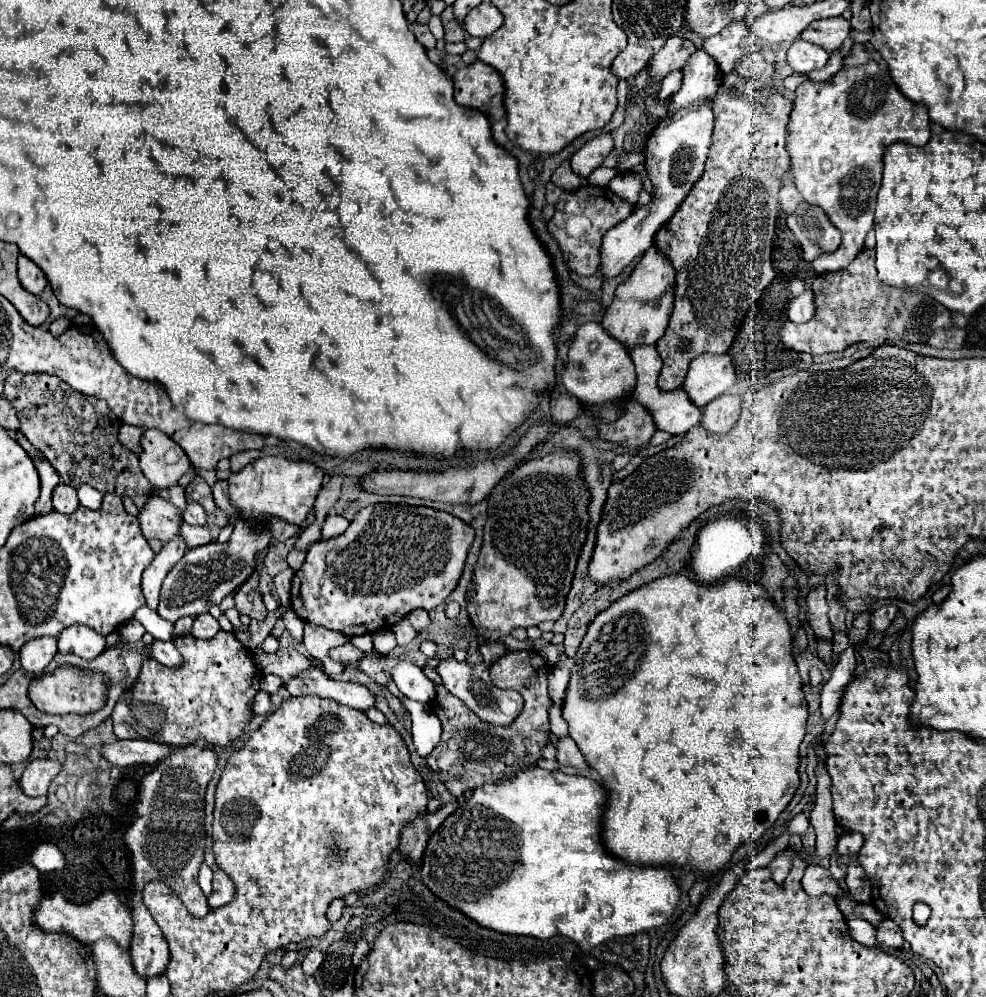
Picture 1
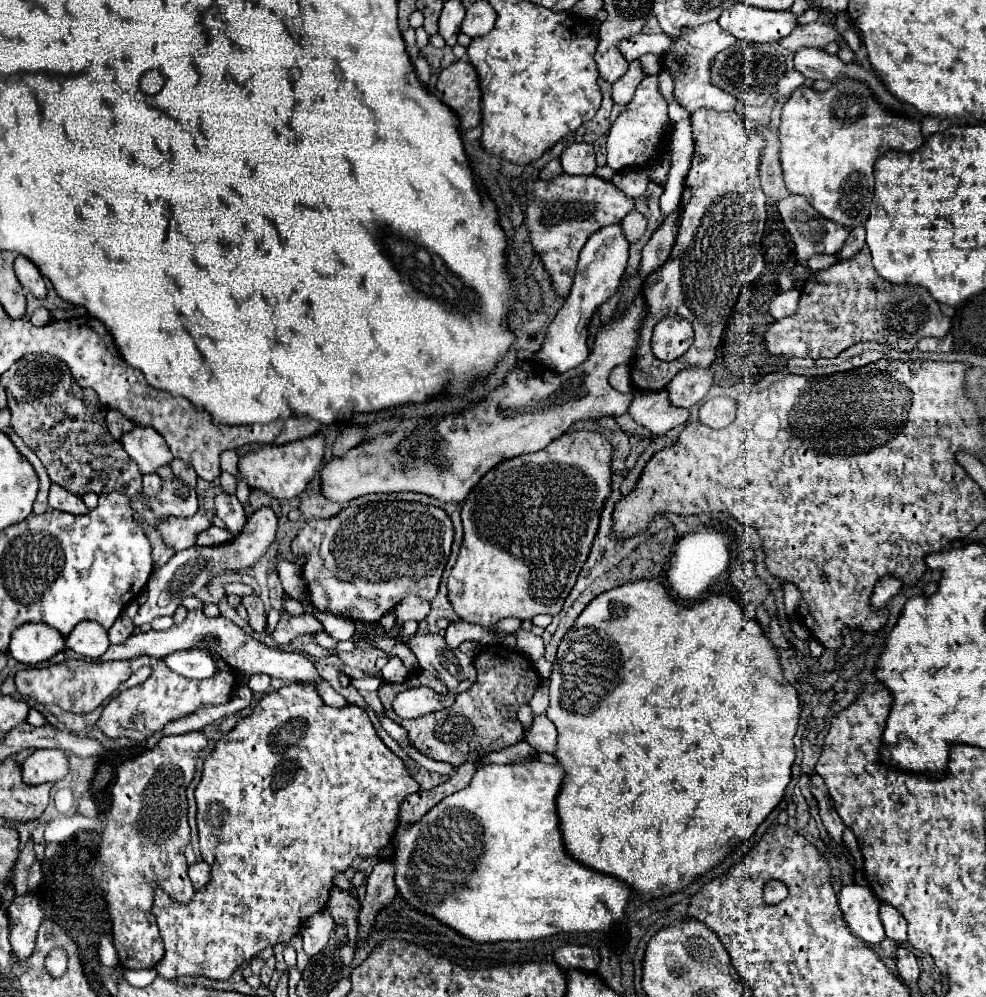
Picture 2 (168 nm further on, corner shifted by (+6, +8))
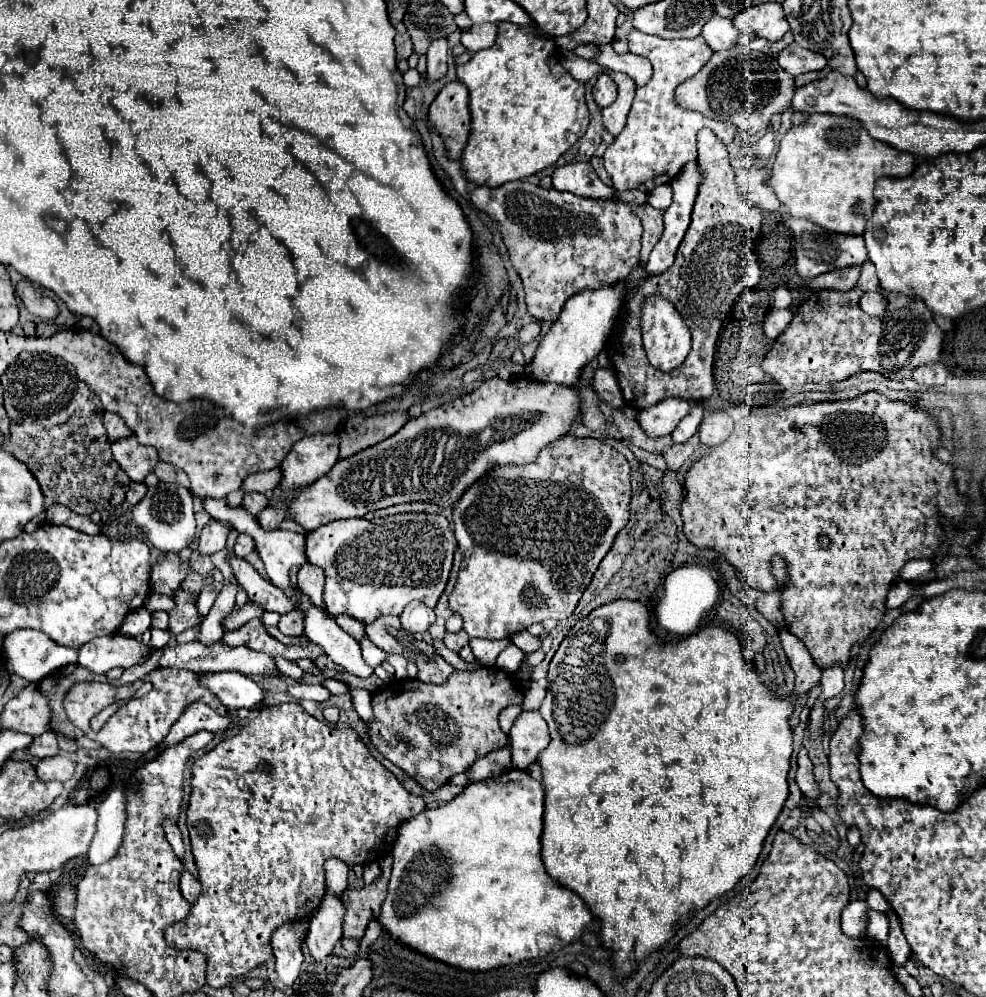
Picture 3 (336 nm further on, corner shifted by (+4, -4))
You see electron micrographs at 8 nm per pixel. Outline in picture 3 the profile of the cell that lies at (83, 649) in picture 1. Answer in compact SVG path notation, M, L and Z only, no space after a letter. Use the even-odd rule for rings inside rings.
M102 636L100 640L92 640L90 644L80 648L78 664L104 674L112 668L130 668L136 664L142 664L150 656L150 646L146 646L138 638L128 638L128 636Z

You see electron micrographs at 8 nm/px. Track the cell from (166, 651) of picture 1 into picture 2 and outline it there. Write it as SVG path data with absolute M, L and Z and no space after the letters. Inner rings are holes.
M192 648L190 652L174 652L162 660L170 670L186 678L210 678L216 672L212 656L200 648Z

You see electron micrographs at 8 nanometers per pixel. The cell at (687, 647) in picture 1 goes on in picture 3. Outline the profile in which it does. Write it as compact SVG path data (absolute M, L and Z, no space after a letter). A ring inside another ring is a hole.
M616 600L580 618L562 640L548 668L548 692L540 706L540 714L550 730L550 744L538 756L546 794L544 836L540 842L544 868L558 884L582 896L590 912L594 912L594 918L600 920L598 938L610 952L616 980L624 980L638 970L640 962L648 954L660 950L674 936L678 920L694 910L704 908L714 898L726 894L740 878L752 871L762 850L764 838L768 836L788 798L786 778L792 754L792 730L788 726L788 716L792 714L792 702L780 702L778 698L768 694L768 688L760 684L754 670L746 664L740 642L734 634L718 626L710 626L680 642L662 644L650 628L650 614L644 604L632 600Z

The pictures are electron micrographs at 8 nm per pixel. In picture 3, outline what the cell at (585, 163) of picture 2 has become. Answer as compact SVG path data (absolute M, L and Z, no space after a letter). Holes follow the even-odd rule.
M576 162L556 168L552 174L552 188L594 200L610 200L614 196L614 190L602 184L590 162Z

